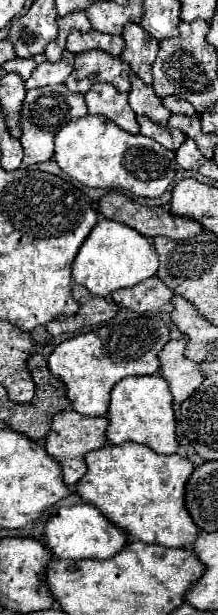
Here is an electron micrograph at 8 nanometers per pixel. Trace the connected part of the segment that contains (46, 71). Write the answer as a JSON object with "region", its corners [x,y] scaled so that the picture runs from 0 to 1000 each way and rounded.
{"region":[[[289,83],[289,96],[271,102],[188,102],[142,125],[115,132],[124,145],[161,145],[161,141],[206,141],[206,138],[252,138],[252,135],[298,135],[298,128],[326,122],[335,115],[335,86],[326,83]]]}

